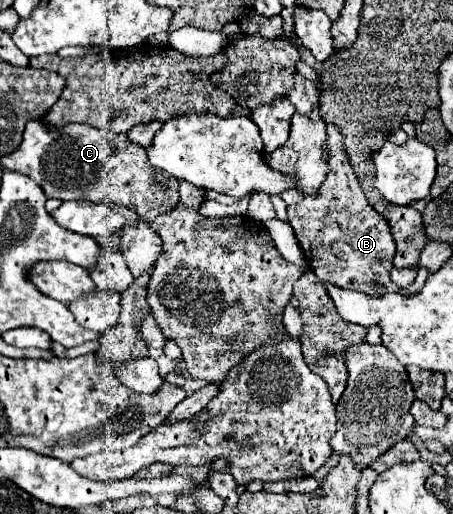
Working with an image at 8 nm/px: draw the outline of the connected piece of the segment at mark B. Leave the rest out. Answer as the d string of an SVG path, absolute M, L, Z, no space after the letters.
M332 123L326 127L328 151L332 151L332 155L328 155L328 175L316 197L306 197L306 201L288 207L288 223L292 225L300 247L306 253L310 271L322 283L332 283L340 289L352 289L372 297L398 291L400 287L390 281L396 245L392 233L388 231L388 223L368 203L344 149L340 129Z

